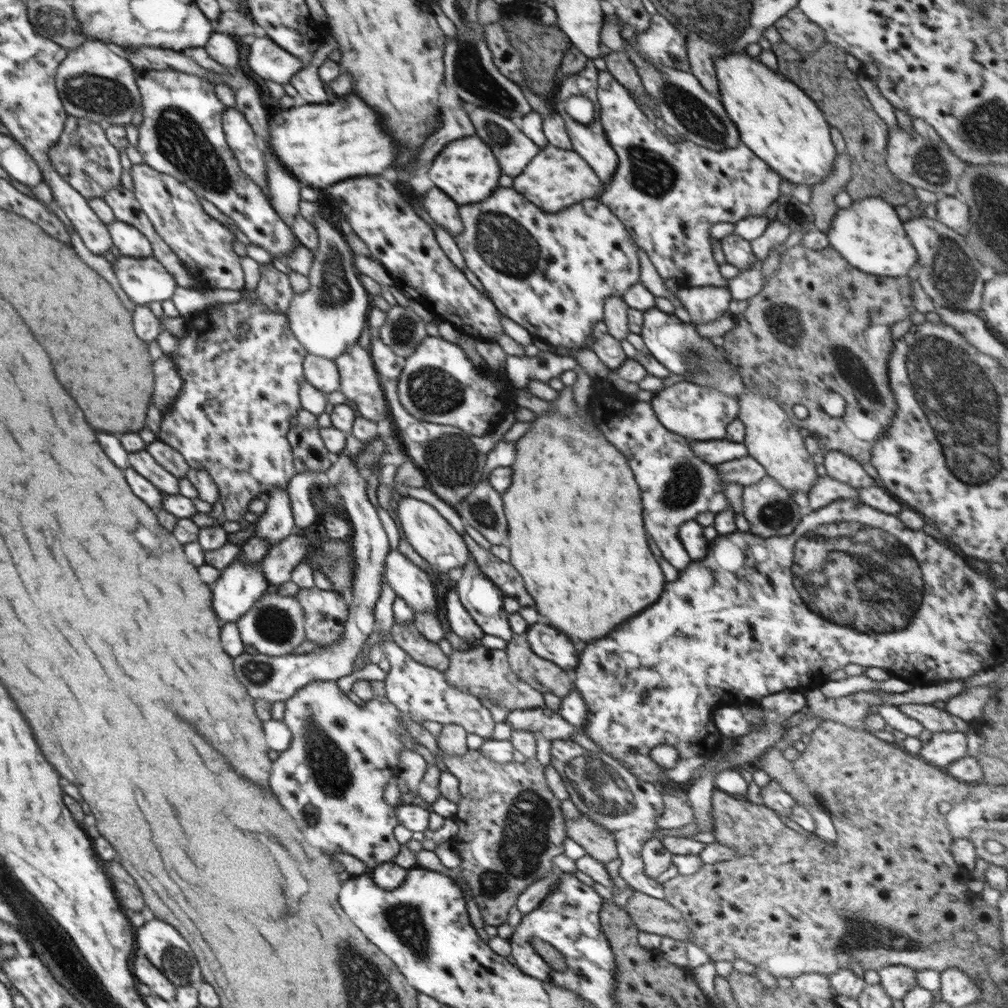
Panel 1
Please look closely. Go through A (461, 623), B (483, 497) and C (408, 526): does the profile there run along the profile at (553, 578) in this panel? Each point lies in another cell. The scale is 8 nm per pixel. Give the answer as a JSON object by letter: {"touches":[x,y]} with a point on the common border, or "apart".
{"A":"apart","B":{"touches":[506,519]},"C":"apart"}

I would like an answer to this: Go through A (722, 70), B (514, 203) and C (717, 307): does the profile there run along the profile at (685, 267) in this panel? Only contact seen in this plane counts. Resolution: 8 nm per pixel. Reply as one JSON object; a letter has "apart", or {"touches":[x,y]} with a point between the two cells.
{"A":{"touches":[761,160]},"B":{"touches":[619,221]},"C":{"touches":[703,285]}}

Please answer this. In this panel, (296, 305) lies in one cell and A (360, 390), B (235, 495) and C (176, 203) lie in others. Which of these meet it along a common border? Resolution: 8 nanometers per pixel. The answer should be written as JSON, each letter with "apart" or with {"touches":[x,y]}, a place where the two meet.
{"A":{"touches":[346,350]},"B":{"touches":[294,335]},"C":"apart"}

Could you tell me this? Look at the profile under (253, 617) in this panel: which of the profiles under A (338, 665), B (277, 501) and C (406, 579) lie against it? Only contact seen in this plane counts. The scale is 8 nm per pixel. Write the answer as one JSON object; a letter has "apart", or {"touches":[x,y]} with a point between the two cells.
{"A":{"touches":[274,655]},"B":"apart","C":"apart"}

